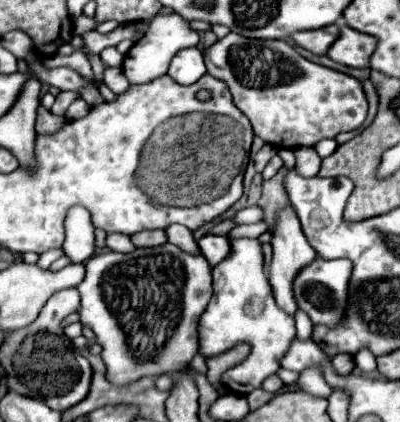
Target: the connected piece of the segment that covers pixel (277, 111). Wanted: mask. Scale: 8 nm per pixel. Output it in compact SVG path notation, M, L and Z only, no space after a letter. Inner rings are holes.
M229 32L225 38L217 40L205 50L205 66L211 76L217 76L229 86L235 106L251 120L255 136L273 146L315 146L323 138L335 138L339 132L359 128L367 116L367 98L359 80L305 60L285 40L253 40Z

